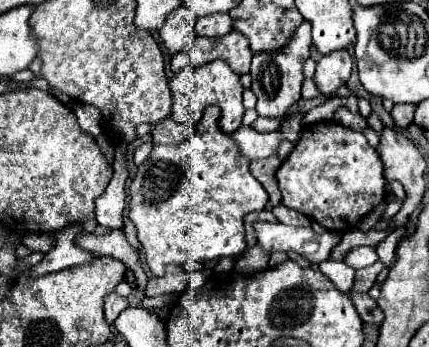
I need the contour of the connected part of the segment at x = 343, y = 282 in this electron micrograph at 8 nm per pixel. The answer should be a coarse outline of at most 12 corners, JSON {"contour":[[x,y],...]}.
{"contour":[[326,260],[319,269],[336,288],[349,293],[355,270],[345,262]]}

